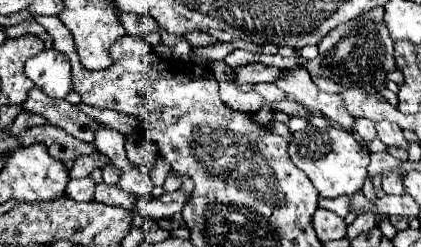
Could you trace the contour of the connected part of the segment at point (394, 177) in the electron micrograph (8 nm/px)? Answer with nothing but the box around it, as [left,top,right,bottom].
[382,170,404,194]

